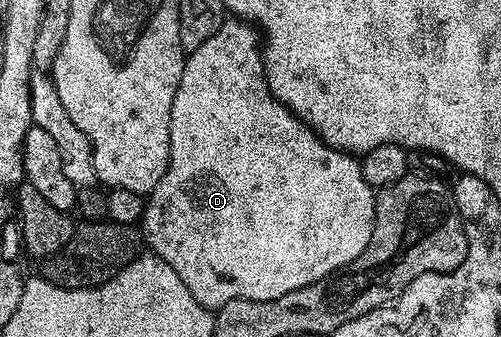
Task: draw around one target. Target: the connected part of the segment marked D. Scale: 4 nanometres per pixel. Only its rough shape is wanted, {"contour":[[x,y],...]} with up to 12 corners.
{"contour":[[236,16],[188,51],[140,229],[202,304],[367,248],[377,194]]}

